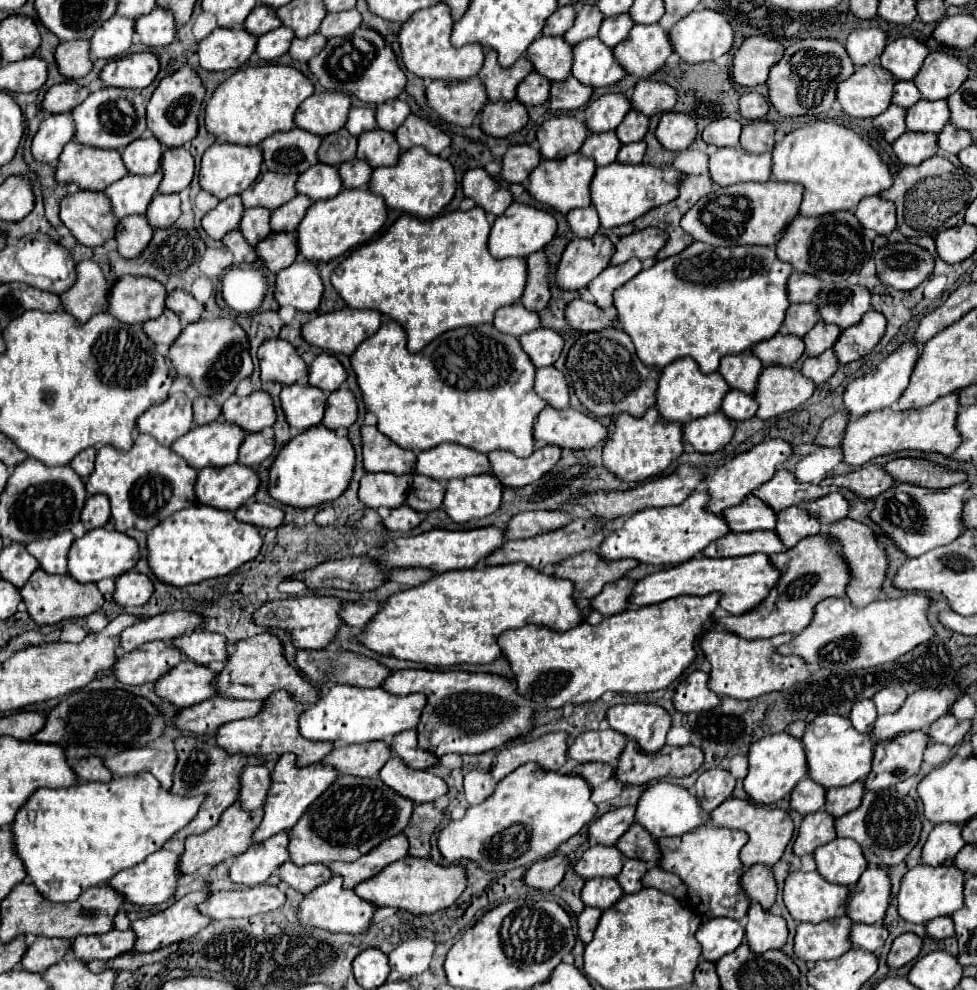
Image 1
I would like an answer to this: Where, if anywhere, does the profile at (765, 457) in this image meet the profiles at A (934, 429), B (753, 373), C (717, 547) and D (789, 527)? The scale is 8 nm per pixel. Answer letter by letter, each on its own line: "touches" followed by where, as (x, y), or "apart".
A: apart
B: apart
C: apart
D: apart

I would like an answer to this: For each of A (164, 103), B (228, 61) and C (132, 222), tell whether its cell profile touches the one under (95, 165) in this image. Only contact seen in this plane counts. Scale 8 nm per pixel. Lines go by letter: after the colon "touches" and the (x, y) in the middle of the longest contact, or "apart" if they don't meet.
A: apart
B: apart
C: apart

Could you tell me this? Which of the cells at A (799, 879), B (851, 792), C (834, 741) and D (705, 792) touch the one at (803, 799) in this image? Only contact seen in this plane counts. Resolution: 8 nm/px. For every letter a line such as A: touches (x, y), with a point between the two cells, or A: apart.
A: apart
B: touches (824, 799)
C: touches (816, 782)
D: apart

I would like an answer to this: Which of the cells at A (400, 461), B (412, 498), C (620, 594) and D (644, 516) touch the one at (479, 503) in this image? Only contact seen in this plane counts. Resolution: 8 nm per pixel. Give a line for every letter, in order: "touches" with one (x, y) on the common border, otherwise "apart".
A: apart
B: touches (443, 496)
C: apart
D: apart

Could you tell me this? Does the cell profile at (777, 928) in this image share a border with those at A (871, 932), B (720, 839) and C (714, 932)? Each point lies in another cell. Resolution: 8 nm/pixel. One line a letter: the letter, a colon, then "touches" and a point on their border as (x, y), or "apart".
A: apart
B: touches (747, 911)
C: touches (744, 930)

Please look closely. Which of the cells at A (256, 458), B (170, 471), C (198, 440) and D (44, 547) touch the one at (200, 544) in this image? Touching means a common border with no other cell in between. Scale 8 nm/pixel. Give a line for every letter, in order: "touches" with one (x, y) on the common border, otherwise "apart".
A: apart
B: touches (171, 514)
C: apart
D: apart

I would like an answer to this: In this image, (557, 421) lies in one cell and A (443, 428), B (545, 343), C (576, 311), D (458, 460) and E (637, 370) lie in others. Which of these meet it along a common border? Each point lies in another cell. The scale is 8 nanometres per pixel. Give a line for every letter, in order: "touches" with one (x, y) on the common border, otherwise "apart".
A: touches (534, 424)
B: apart
C: apart
D: apart
E: touches (592, 415)

